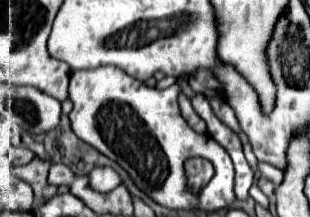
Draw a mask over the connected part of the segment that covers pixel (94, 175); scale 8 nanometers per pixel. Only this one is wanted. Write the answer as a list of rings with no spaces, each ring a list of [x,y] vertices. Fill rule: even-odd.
[[[95,167],[91,173],[89,173],[89,183],[95,191],[101,191],[101,193],[107,193],[111,189],[115,189],[117,185],[121,185],[121,177],[115,169],[111,167]]]

